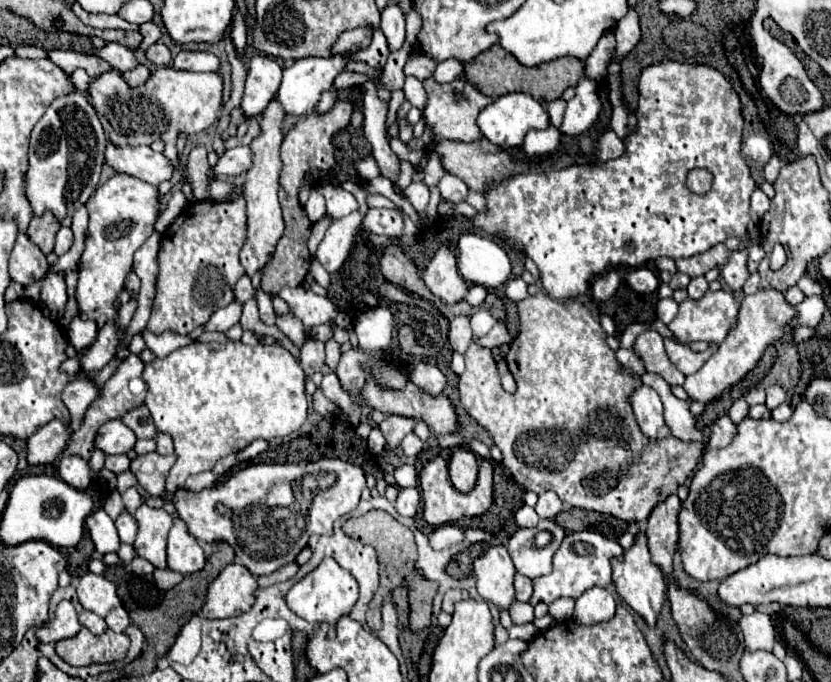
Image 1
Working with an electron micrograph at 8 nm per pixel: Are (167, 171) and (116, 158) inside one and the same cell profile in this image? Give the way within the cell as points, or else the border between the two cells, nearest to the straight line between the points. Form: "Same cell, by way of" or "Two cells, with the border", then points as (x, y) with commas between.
Same cell, by way of (142, 163)

